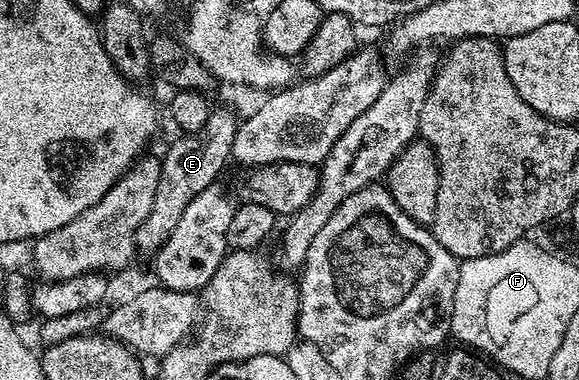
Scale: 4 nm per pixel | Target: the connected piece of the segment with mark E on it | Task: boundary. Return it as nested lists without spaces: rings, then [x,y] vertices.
[[[220,107],[212,109],[209,113],[205,127],[201,131],[192,134],[181,134],[181,139],[176,139],[168,147],[168,152],[160,159],[161,180],[158,181],[157,196],[154,197],[154,205],[146,216],[141,227],[137,229],[136,249],[137,252],[155,253],[174,233],[178,226],[178,220],[182,217],[186,205],[202,193],[202,189],[213,186],[216,179],[224,171],[224,166],[232,159],[232,146],[238,126],[238,118],[232,111]]]

